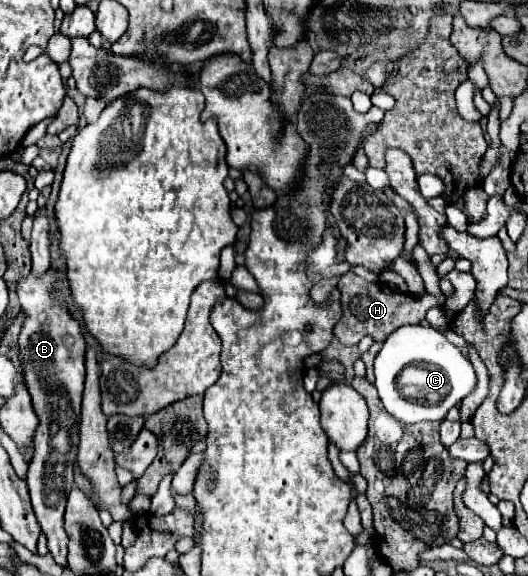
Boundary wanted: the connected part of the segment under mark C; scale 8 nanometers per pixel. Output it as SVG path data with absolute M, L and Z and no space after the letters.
M420 324L400 326L386 338L386 342L374 362L374 374L376 374L376 388L378 388L384 408L396 420L400 420L404 424L414 424L414 422L424 422L424 420L442 422L446 418L448 410L452 406L460 404L462 398L466 398L476 386L476 372L474 372L470 360L454 344L450 344L444 334L440 334L434 328L420 326Z

